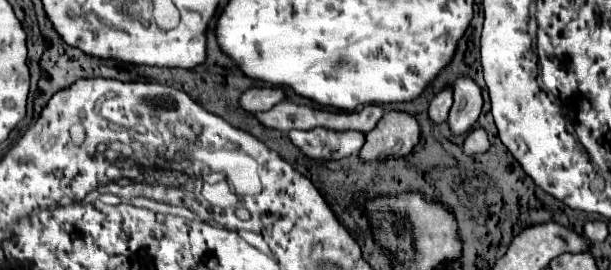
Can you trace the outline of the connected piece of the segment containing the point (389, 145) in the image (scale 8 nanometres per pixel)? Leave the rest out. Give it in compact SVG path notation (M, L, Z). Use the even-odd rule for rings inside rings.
M388 111L378 121L378 125L366 133L366 143L360 149L360 159L396 159L412 151L420 141L418 121L400 111Z

